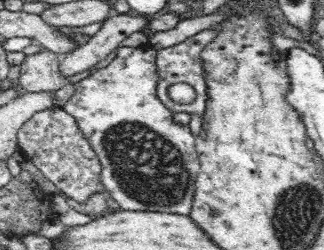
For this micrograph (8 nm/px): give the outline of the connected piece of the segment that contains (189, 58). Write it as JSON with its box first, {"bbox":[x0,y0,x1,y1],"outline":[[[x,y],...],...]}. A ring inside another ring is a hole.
{"bbox":[157,30,216,118],"outline":[[[204,30],[195,36],[190,36],[187,40],[184,40],[182,44],[177,46],[170,46],[166,49],[158,49],[157,51],[157,73],[159,76],[157,94],[160,101],[174,114],[174,113],[188,113],[198,115],[202,118],[205,112],[205,105],[207,100],[206,94],[206,81],[204,81],[204,71],[202,71],[202,59],[200,59],[200,52],[211,41],[214,41],[216,32],[212,30]],[[176,83],[184,83],[192,85],[194,91],[196,91],[195,100],[192,100],[189,104],[174,103],[168,94],[168,88],[170,85]]]}

